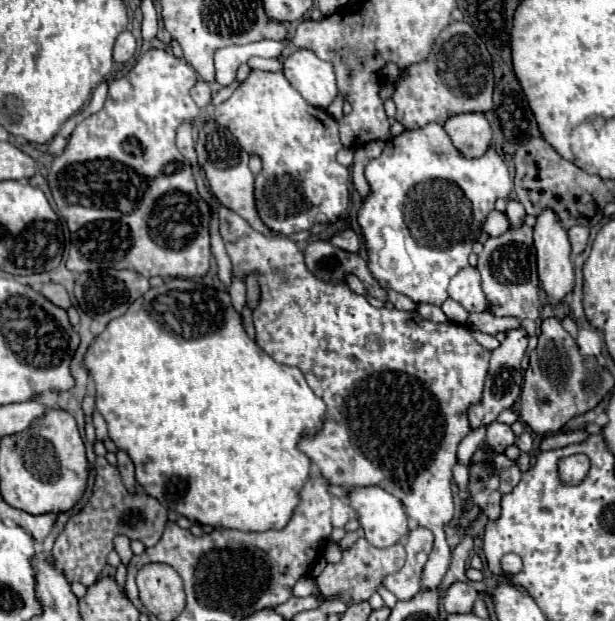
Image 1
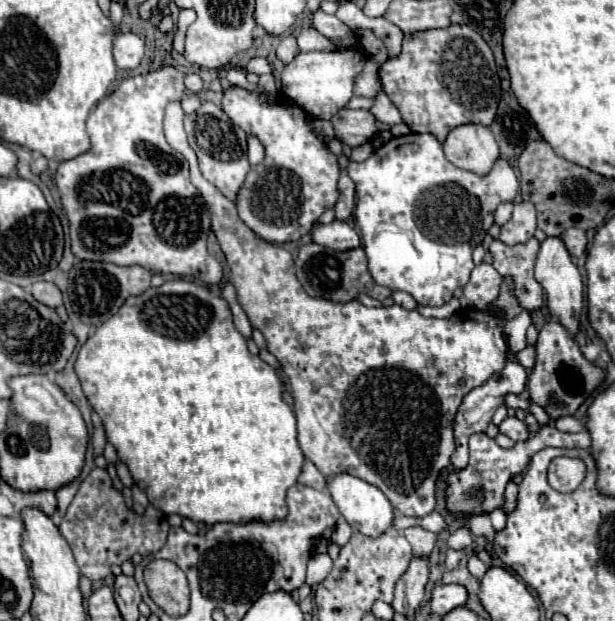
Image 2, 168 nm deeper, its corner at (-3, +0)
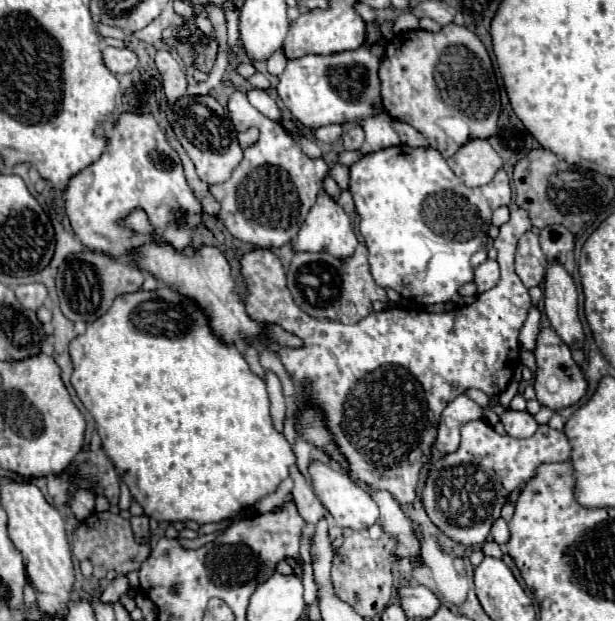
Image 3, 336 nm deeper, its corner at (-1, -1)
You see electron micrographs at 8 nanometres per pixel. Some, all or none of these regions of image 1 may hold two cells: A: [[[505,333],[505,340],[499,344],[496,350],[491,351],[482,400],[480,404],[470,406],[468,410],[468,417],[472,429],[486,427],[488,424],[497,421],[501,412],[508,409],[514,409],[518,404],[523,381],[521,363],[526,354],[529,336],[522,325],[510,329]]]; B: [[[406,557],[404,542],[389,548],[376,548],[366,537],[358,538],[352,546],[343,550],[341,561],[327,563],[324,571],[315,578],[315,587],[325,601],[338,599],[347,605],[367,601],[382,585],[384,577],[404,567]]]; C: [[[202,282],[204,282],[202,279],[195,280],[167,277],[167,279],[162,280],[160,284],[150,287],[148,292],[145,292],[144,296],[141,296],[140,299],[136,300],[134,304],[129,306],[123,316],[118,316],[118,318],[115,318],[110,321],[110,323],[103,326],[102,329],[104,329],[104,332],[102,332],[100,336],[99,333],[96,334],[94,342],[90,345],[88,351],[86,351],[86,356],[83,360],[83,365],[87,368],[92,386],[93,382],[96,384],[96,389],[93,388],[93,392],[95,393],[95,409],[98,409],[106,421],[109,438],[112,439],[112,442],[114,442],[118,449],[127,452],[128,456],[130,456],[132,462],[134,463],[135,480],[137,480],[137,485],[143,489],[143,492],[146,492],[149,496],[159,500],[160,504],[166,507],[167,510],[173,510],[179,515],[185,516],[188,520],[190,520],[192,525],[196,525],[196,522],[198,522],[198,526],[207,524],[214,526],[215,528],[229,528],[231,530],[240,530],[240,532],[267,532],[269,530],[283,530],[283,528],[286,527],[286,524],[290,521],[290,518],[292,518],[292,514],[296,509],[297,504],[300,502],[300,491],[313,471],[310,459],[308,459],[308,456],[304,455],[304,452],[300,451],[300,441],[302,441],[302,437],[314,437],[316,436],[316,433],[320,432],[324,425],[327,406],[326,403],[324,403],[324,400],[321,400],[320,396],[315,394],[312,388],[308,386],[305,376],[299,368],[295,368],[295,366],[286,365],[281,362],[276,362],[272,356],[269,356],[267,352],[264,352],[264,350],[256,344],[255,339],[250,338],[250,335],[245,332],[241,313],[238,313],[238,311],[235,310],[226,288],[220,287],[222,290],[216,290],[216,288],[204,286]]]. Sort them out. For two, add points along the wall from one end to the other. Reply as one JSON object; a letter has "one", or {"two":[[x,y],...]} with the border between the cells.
{"A":"one","B":"one","C":"one"}

